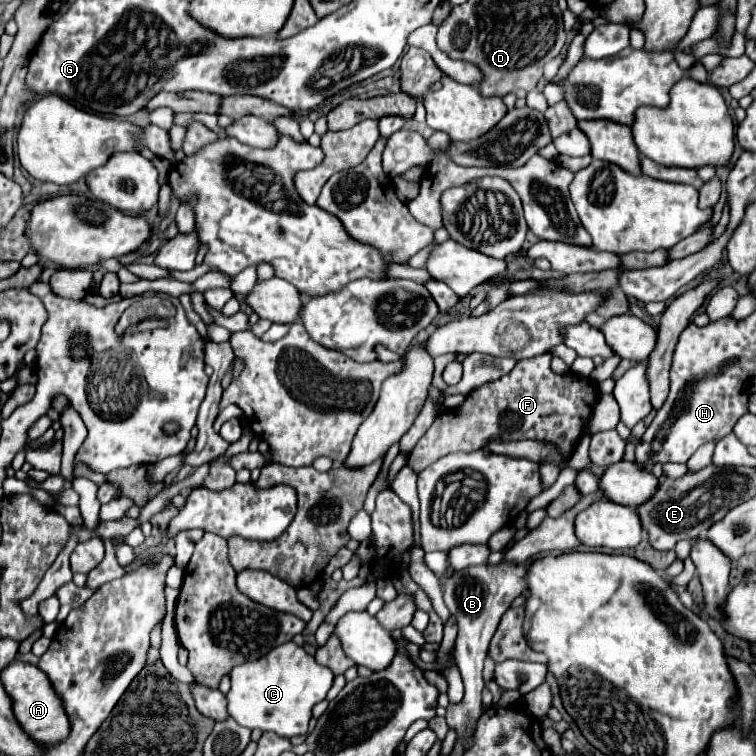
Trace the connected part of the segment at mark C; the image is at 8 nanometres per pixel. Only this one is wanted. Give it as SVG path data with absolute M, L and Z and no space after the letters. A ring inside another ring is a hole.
M286 642L256 662L238 664L232 668L230 680L232 686L226 694L228 714L240 726L260 728L292 738L296 734L308 732L312 708L316 702L324 700L332 686L334 674L326 666L320 666L312 656L308 656L304 648L296 646L294 642Z

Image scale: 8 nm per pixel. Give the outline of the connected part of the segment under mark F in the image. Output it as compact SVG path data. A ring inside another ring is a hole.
M552 354L520 360L506 376L472 390L466 396L464 404L456 410L440 412L430 430L408 454L408 466L414 472L422 472L426 466L446 454L474 452L494 440L548 440L560 446L562 452L572 452L584 428L584 414L588 422L600 394L596 390L596 382L590 378L578 374L574 376L570 372L562 376L554 374L550 368L550 360Z

